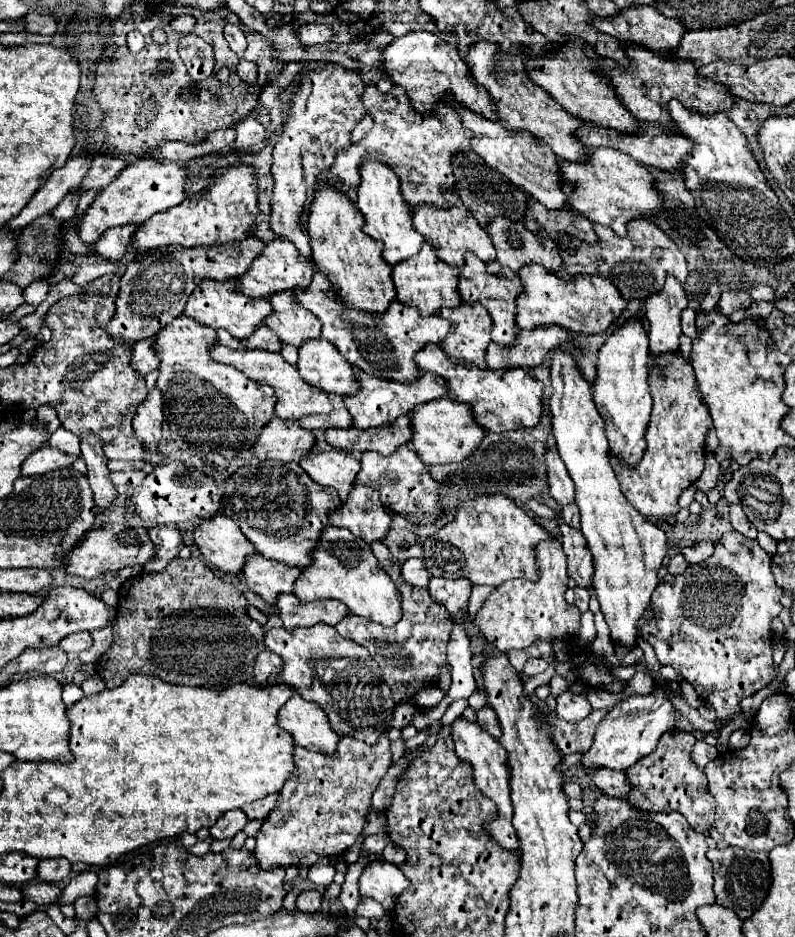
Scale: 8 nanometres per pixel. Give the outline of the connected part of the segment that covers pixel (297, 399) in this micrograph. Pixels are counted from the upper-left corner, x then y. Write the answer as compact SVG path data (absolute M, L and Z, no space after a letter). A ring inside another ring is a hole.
M217 344L211 348L211 358L215 362L235 366L239 372L243 372L249 380L255 380L257 384L271 386L279 398L277 406L275 406L275 416L281 420L301 420L303 416L309 416L309 414L329 414L333 410L327 394L321 392L321 388L313 388L313 386L305 384L305 380L301 380L301 376L297 372L297 368L287 364L281 354L263 352L263 350L241 350L241 352L237 352L237 350L231 350L231 348Z

